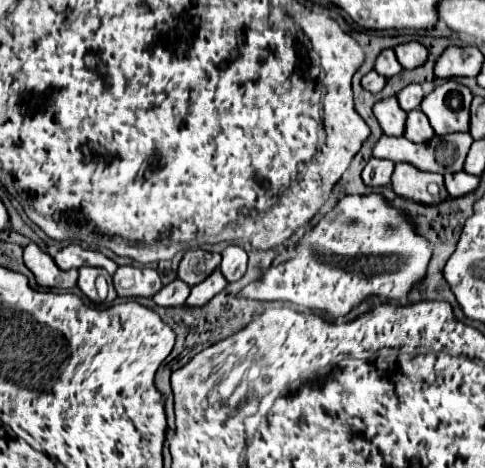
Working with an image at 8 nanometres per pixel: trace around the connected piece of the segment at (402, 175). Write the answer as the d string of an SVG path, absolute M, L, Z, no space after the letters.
M403 161L395 165L391 187L395 189L397 195L419 203L427 203L427 205L435 205L449 195L443 185L443 175L423 173L421 169L417 171L415 167Z

